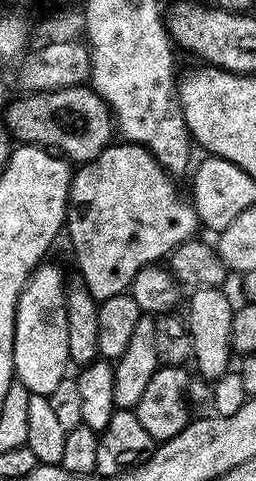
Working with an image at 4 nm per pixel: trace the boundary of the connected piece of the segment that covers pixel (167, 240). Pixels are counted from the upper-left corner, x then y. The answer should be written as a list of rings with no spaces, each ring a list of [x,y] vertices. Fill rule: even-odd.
[[[113,143],[107,145],[93,161],[83,162],[72,174],[72,186],[68,192],[66,237],[76,256],[78,276],[86,283],[90,295],[97,303],[125,292],[131,286],[134,275],[148,265],[163,262],[168,254],[184,241],[197,236],[198,218],[187,196],[180,194],[171,173],[167,173],[158,161],[140,145]]]

